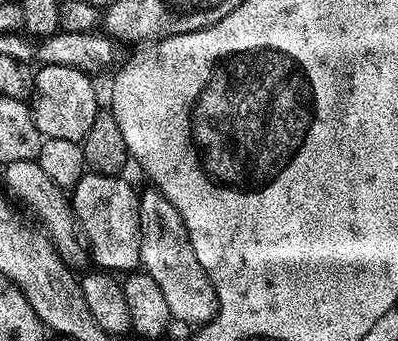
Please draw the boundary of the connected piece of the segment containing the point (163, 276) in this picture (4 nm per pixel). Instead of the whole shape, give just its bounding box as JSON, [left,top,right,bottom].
[139,189,219,325]

